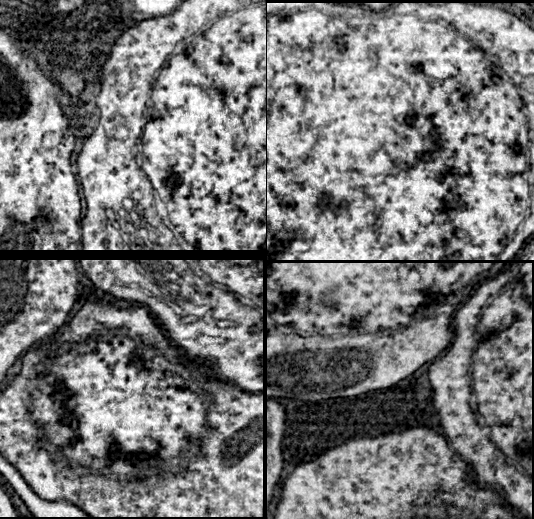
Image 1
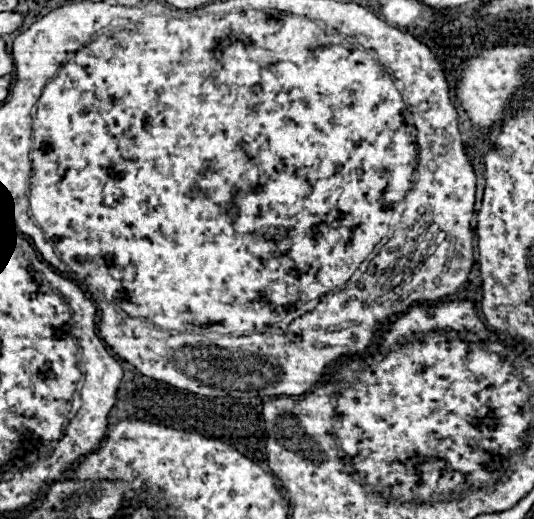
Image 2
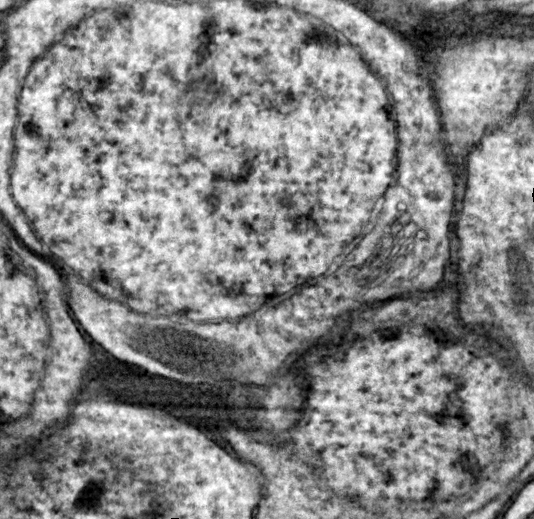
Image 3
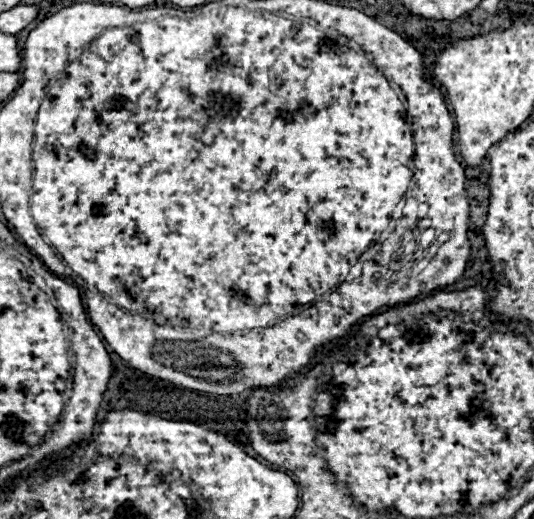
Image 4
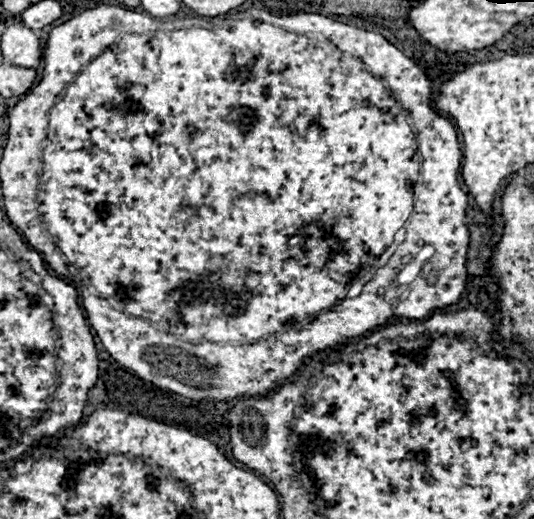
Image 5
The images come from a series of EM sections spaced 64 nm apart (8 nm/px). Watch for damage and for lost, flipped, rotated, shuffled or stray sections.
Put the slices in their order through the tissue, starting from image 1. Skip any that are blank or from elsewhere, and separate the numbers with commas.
1, 2, 3, 4, 5

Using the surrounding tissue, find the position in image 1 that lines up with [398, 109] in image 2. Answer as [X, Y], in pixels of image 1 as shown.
[159, 96]

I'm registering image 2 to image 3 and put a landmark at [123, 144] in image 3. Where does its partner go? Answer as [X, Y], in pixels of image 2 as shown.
[141, 160]

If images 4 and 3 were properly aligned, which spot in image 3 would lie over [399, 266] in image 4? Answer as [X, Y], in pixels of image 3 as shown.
[376, 262]

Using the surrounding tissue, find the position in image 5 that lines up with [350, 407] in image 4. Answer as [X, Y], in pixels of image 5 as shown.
[340, 427]

